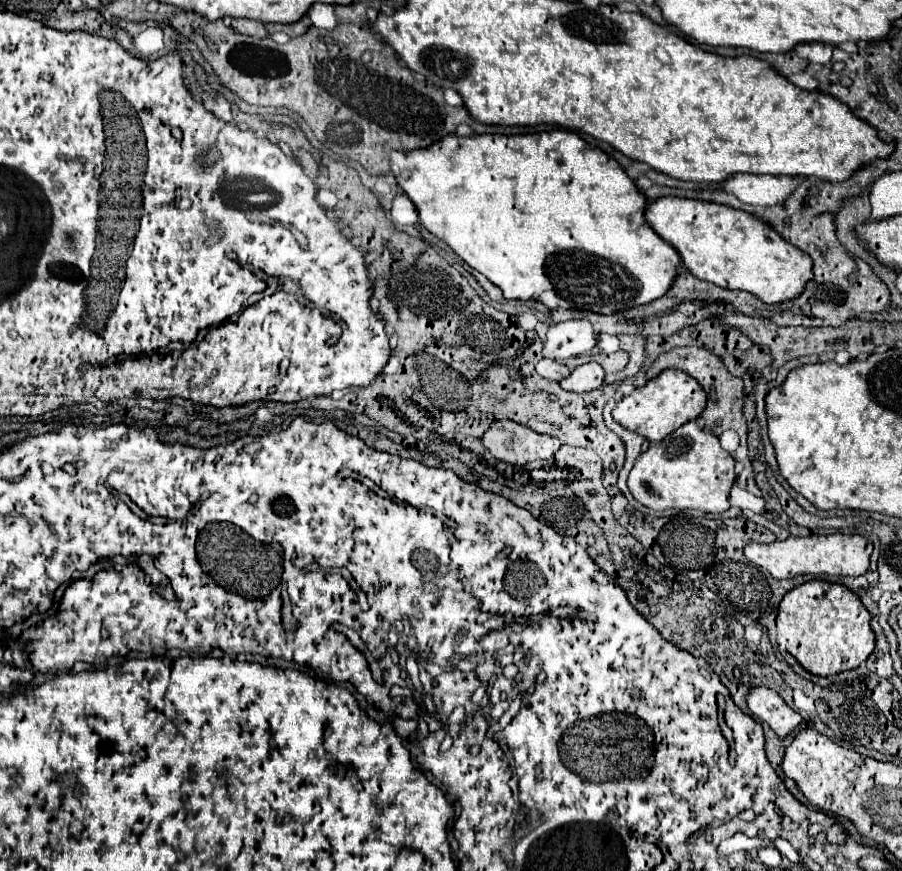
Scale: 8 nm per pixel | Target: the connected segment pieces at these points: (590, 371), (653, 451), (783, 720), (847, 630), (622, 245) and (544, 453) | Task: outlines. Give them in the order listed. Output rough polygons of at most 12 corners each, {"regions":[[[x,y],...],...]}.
{"regions":[[[586,363],[560,381],[574,393],[588,393],[602,385],[604,369]],[[688,421],[630,475],[648,509],[730,507],[734,459]],[[766,687],[750,691],[748,709],[780,737],[804,717]],[[820,579],[786,593],[778,647],[822,677],[876,649],[870,613]],[[580,135],[392,151],[506,299],[618,313],[678,253]],[[494,421],[482,445],[494,459],[550,459],[560,441],[516,421]]]}

